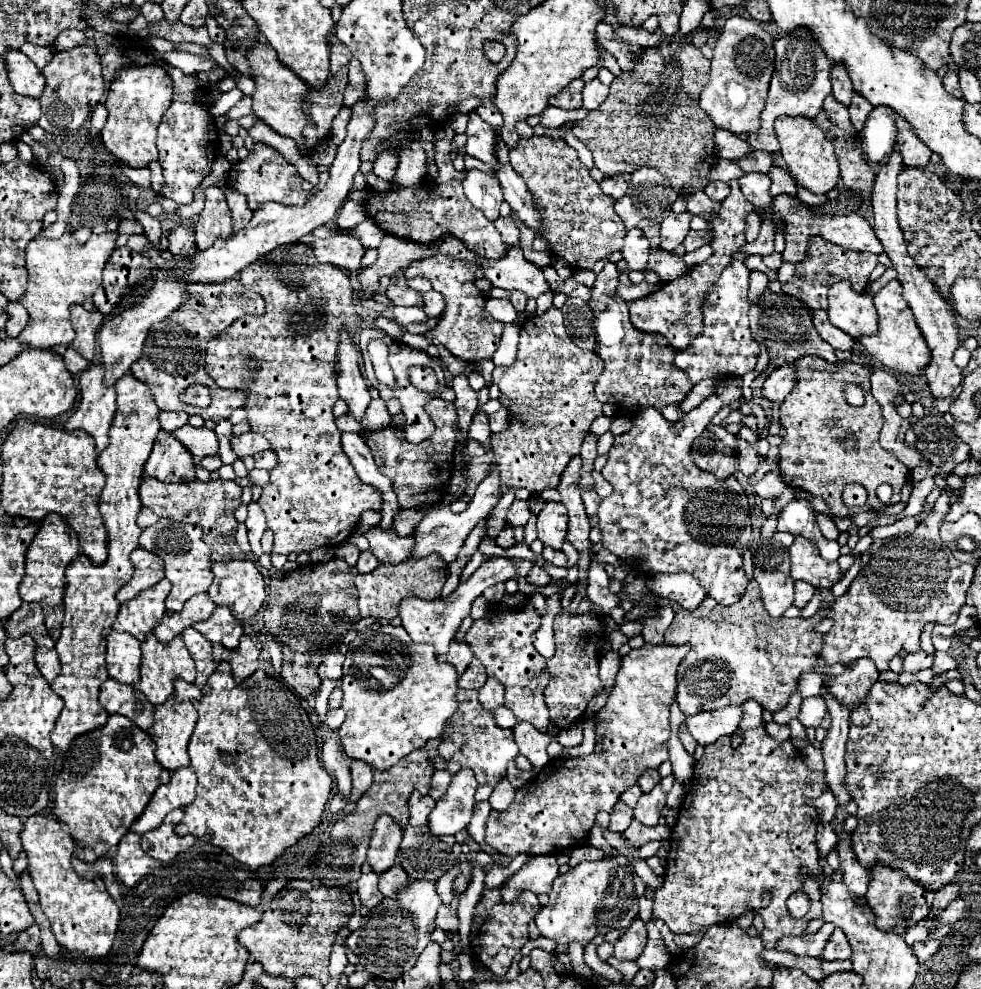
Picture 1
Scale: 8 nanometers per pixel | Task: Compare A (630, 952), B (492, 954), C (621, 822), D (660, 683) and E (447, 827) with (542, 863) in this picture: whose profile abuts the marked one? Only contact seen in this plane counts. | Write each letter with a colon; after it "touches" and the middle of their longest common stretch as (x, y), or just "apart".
A: apart
B: touches (516, 896)
C: apart
D: touches (544, 854)
E: apart

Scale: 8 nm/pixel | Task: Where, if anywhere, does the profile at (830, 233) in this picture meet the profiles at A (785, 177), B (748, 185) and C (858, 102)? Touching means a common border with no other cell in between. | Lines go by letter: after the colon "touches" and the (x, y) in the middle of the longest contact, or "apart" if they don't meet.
A: touches (784, 193)
B: touches (765, 206)
C: apart

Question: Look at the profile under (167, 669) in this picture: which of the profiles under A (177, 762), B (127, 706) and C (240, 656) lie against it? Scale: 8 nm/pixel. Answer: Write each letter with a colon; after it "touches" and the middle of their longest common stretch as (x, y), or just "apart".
A: touches (173, 689)
B: touches (144, 695)
C: apart

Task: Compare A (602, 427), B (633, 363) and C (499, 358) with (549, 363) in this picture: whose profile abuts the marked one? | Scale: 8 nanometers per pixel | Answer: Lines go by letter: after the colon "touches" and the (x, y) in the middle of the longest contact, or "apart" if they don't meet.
A: touches (592, 423)
B: touches (598, 377)
C: touches (516, 352)

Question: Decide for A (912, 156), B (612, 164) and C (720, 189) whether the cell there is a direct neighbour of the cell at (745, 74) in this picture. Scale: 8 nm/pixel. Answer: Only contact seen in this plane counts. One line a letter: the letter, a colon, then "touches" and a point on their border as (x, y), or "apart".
A: apart
B: touches (698, 98)
C: apart

